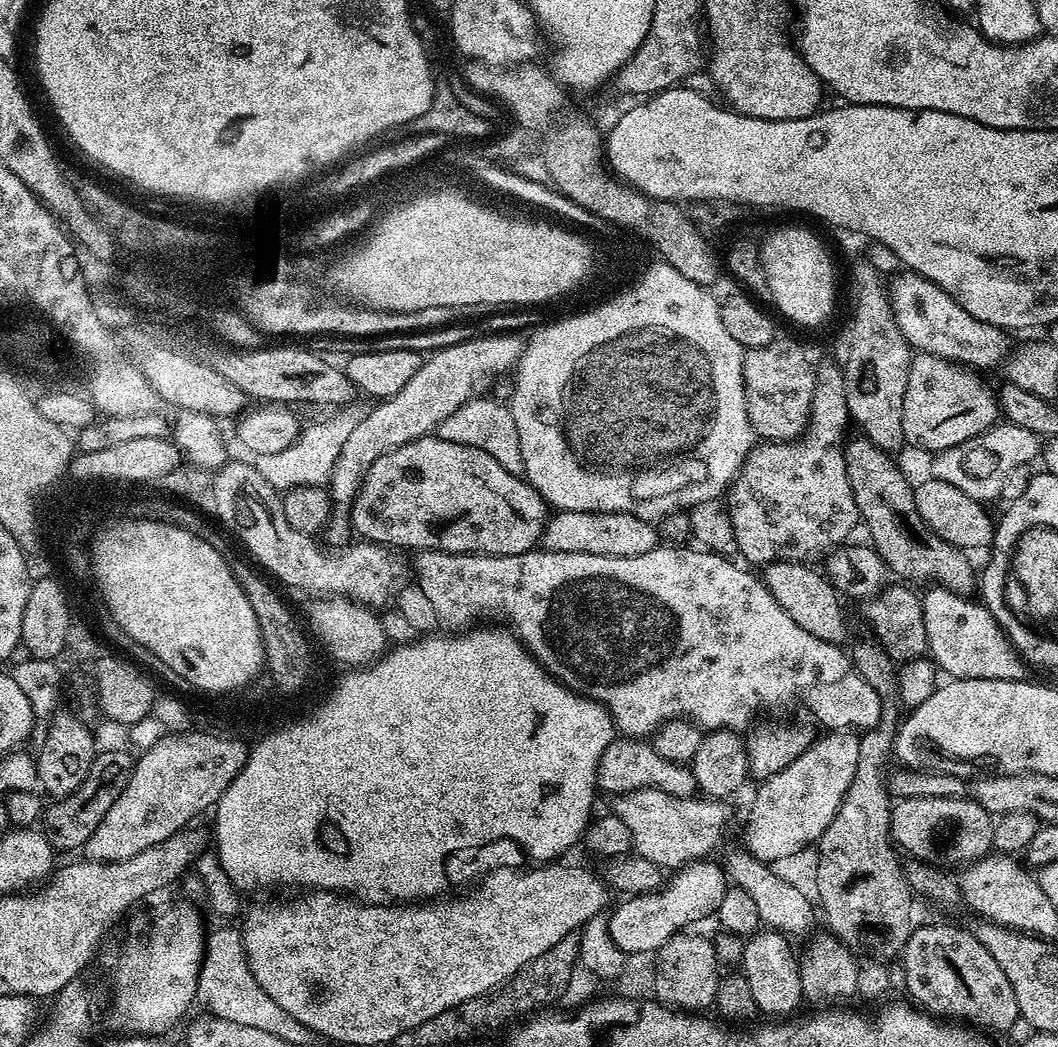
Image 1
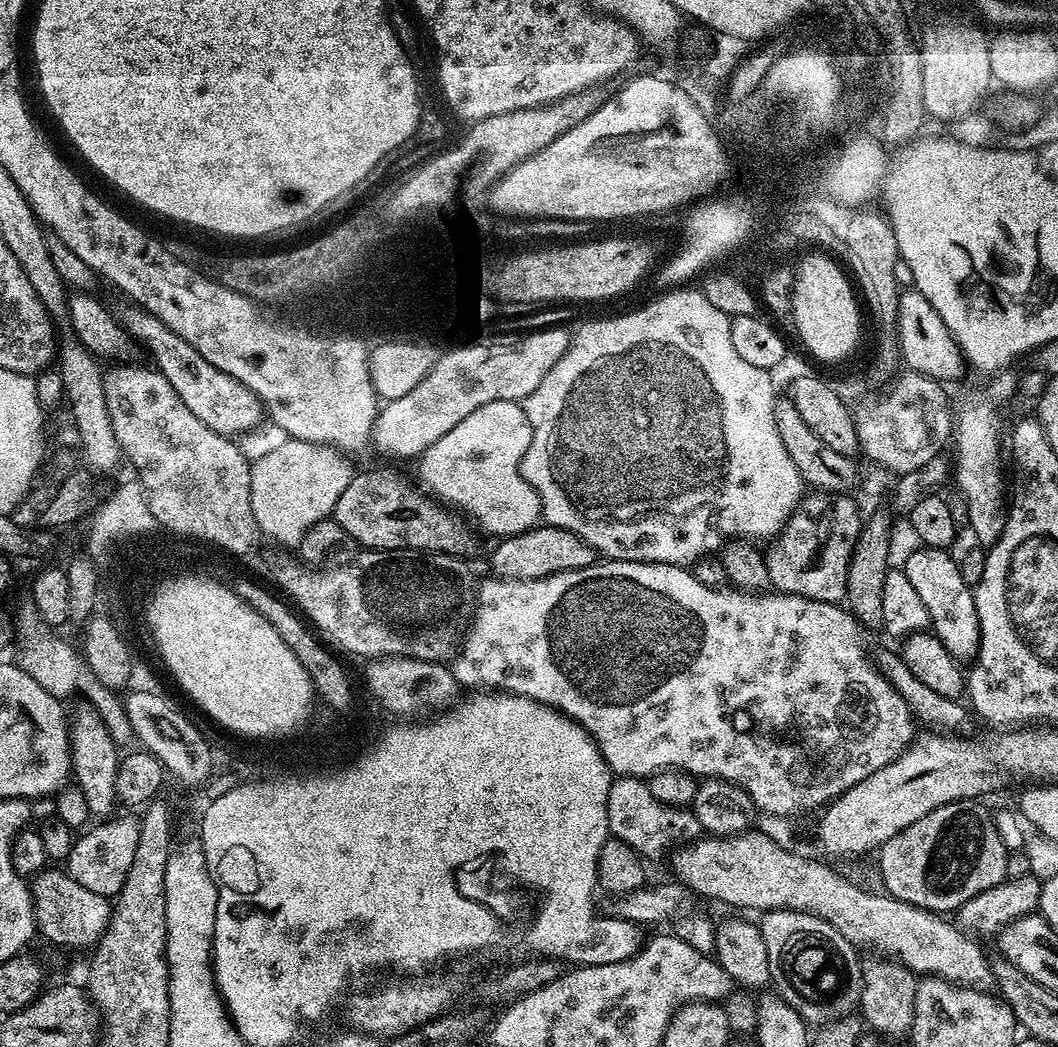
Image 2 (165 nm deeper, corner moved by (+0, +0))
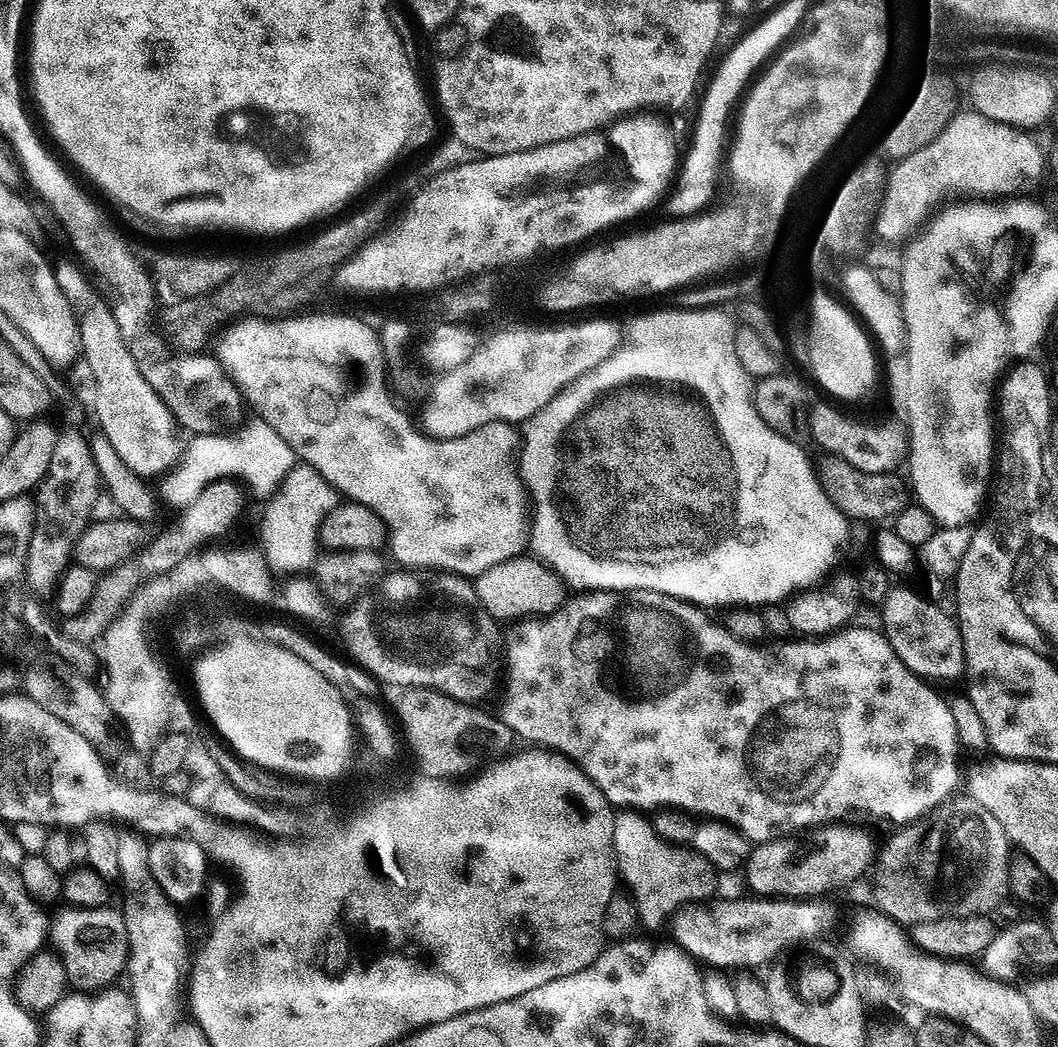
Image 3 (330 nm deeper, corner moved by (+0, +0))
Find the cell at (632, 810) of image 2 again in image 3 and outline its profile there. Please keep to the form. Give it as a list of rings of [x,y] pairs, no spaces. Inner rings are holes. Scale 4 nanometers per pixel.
[[[620,810],[614,818],[614,850],[618,861],[618,876],[628,883],[627,891],[634,897],[643,927],[656,928],[667,921],[686,904],[707,901],[717,895],[717,869],[712,867],[705,856],[698,854],[695,848],[682,844],[671,844],[654,830],[651,819],[640,810]]]

